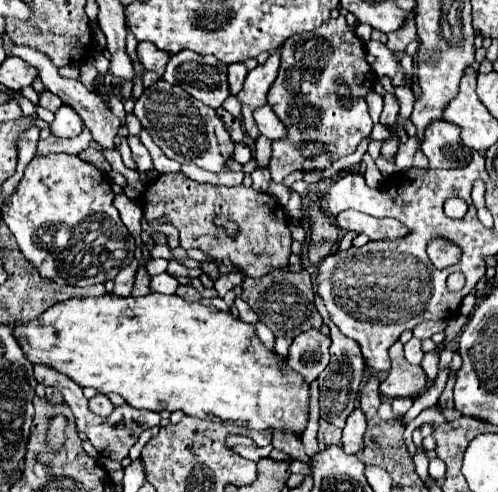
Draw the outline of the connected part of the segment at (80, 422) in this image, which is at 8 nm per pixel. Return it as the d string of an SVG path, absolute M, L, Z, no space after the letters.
M33 366L33 370L35 370L37 382L41 382L43 386L57 388L57 390L63 394L67 406L71 408L71 412L73 412L73 416L75 416L77 430L83 432L83 434L89 438L89 442L99 450L99 454L105 456L105 458L111 458L111 460L115 460L115 462L121 462L123 458L127 458L129 448L137 442L137 438L141 436L141 432L143 432L145 428L159 426L159 422L161 422L161 416L159 416L159 414L149 414L149 410L133 410L133 406L129 406L129 404L115 406L113 414L109 414L109 416L105 416L105 418L95 416L95 414L89 414L85 394L83 394L81 386L77 386L71 378L65 378L65 374L53 370L51 366Z

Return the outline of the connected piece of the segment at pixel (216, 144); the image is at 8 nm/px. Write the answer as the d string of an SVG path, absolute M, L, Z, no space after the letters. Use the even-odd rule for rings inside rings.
M159 80L153 86L145 88L143 96L135 102L133 114L151 134L153 142L171 160L177 160L181 164L191 162L199 168L221 172L225 170L225 160L233 156L233 142L215 110L209 110L209 106L197 102L195 98L189 98L189 94L185 94L179 86L171 86L165 80Z

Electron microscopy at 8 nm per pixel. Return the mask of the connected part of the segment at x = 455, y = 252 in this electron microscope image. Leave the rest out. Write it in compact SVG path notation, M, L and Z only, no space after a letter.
M435 238L427 244L427 254L429 254L433 266L441 270L441 268L447 268L459 262L461 249L447 240Z

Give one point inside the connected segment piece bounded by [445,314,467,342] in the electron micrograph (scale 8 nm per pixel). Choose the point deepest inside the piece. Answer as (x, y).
(457, 322)

